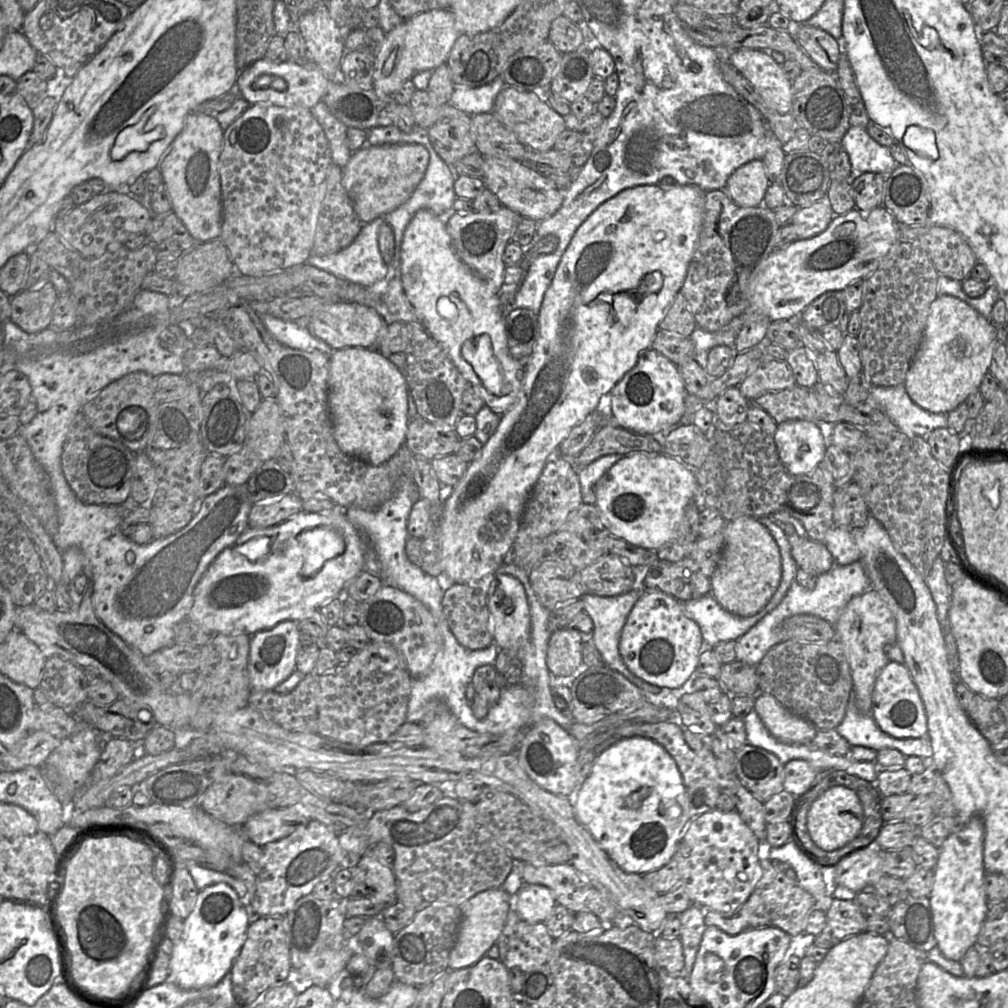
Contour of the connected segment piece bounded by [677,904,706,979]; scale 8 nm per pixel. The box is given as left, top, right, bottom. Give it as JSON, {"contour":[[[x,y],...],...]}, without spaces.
{"contour":[[[693,904],[677,916],[680,921],[679,939],[684,955],[684,967],[681,970],[681,976],[688,979],[706,928],[704,909]]]}

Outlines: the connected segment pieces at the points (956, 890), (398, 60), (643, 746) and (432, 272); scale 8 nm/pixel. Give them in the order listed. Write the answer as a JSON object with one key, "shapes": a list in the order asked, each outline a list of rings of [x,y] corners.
{"shapes":[[[[975,817],[951,833],[939,847],[934,868],[934,883],[929,895],[937,947],[951,960],[960,961],[966,951],[977,943],[986,919],[987,897],[984,888],[986,871],[983,864],[984,826]]],[[[450,9],[429,10],[404,19],[386,33],[385,40],[376,53],[372,88],[378,96],[393,96],[405,81],[411,80],[417,73],[447,64],[449,53],[459,35]]],[[[640,736],[624,737],[599,753],[573,803],[578,821],[625,872],[644,875],[667,864],[690,821],[686,787],[676,762],[659,743]]],[[[422,209],[416,212],[404,231],[400,250],[400,273],[404,292],[424,328],[435,340],[440,342],[445,347],[453,364],[456,366],[467,383],[477,390],[479,396],[483,399],[484,404],[494,413],[503,416],[514,406],[518,399],[525,367],[521,366],[516,360],[514,360],[508,351],[505,331],[505,311],[500,300],[500,294],[493,293],[487,284],[459,259],[452,245],[451,237],[447,232],[445,221],[429,210]]]]}

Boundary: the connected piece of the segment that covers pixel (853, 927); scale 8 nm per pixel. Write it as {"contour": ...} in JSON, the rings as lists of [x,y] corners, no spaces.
{"contour":[[[834,898],[826,913],[827,929],[838,940],[866,932],[866,919],[854,900]]]}

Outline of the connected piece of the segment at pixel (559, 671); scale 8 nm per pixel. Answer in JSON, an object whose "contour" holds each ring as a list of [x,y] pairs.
{"contour":[[[572,629],[552,632],[548,641],[547,667],[554,676],[568,676],[583,662],[580,636]]]}

